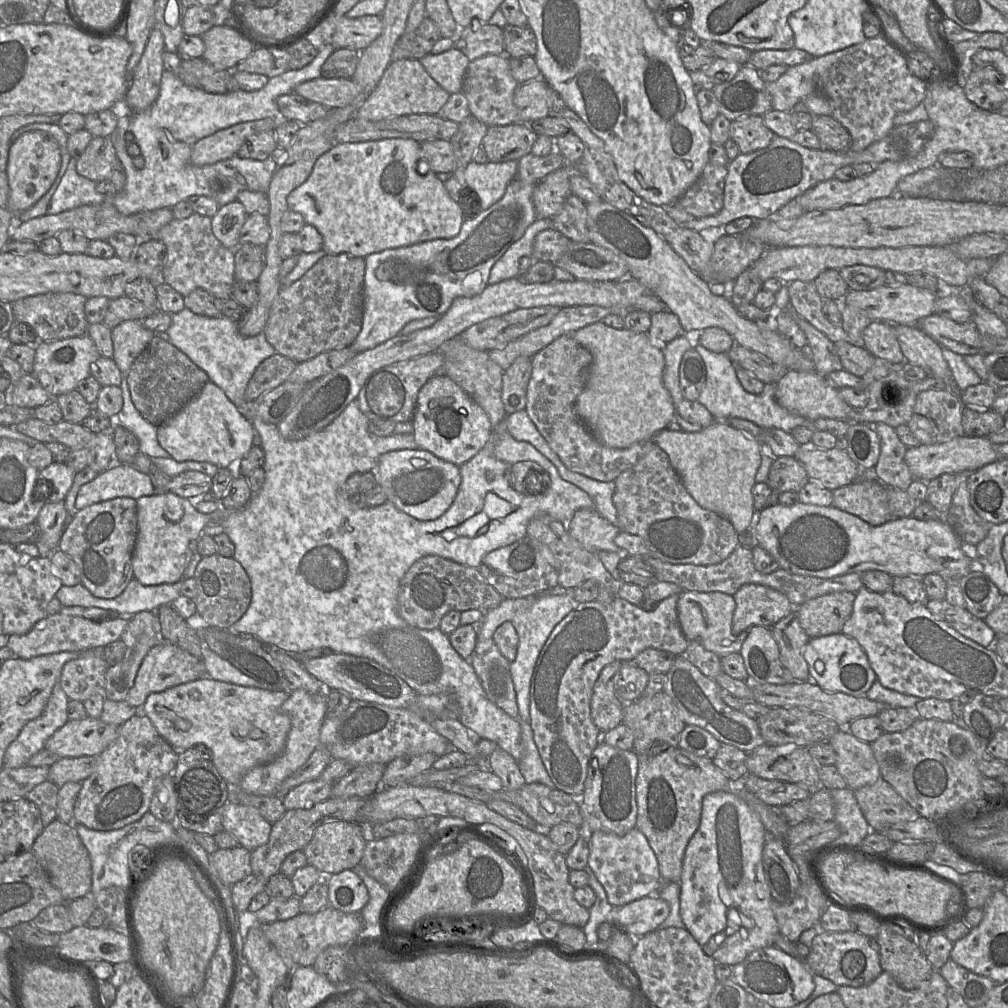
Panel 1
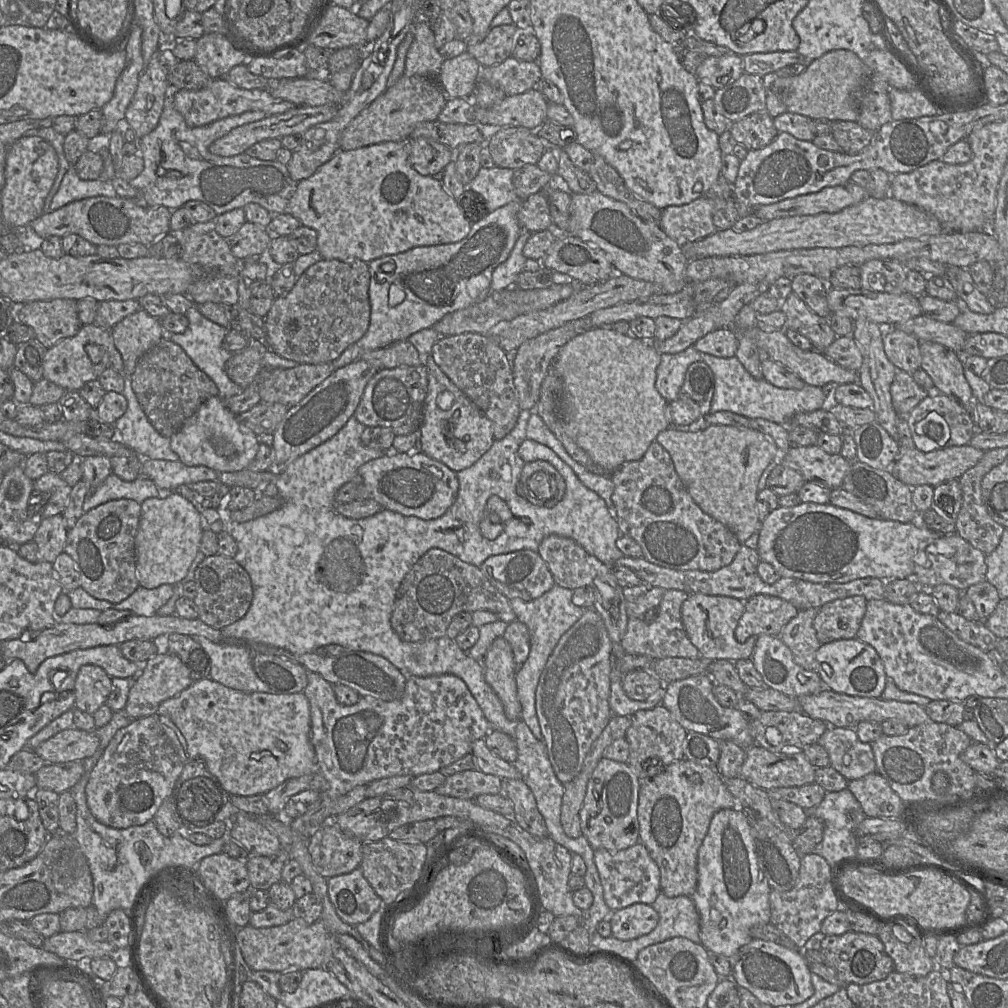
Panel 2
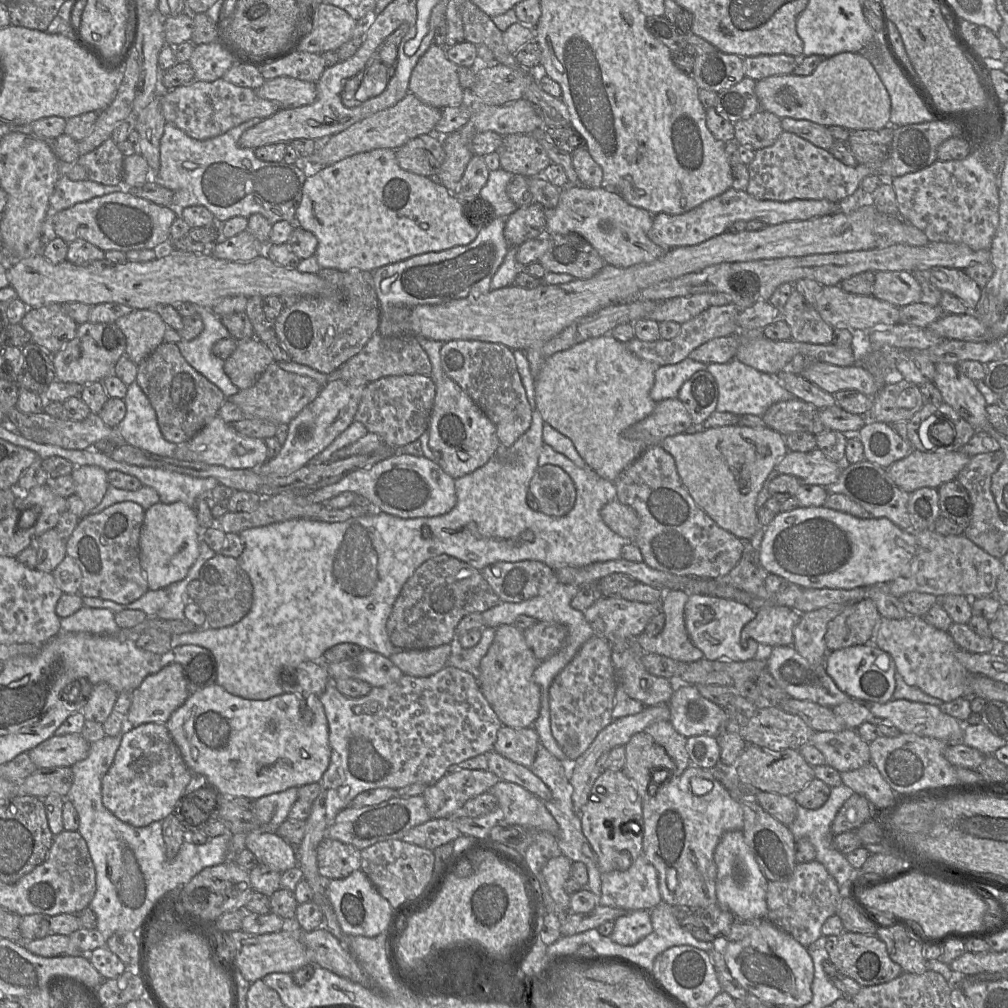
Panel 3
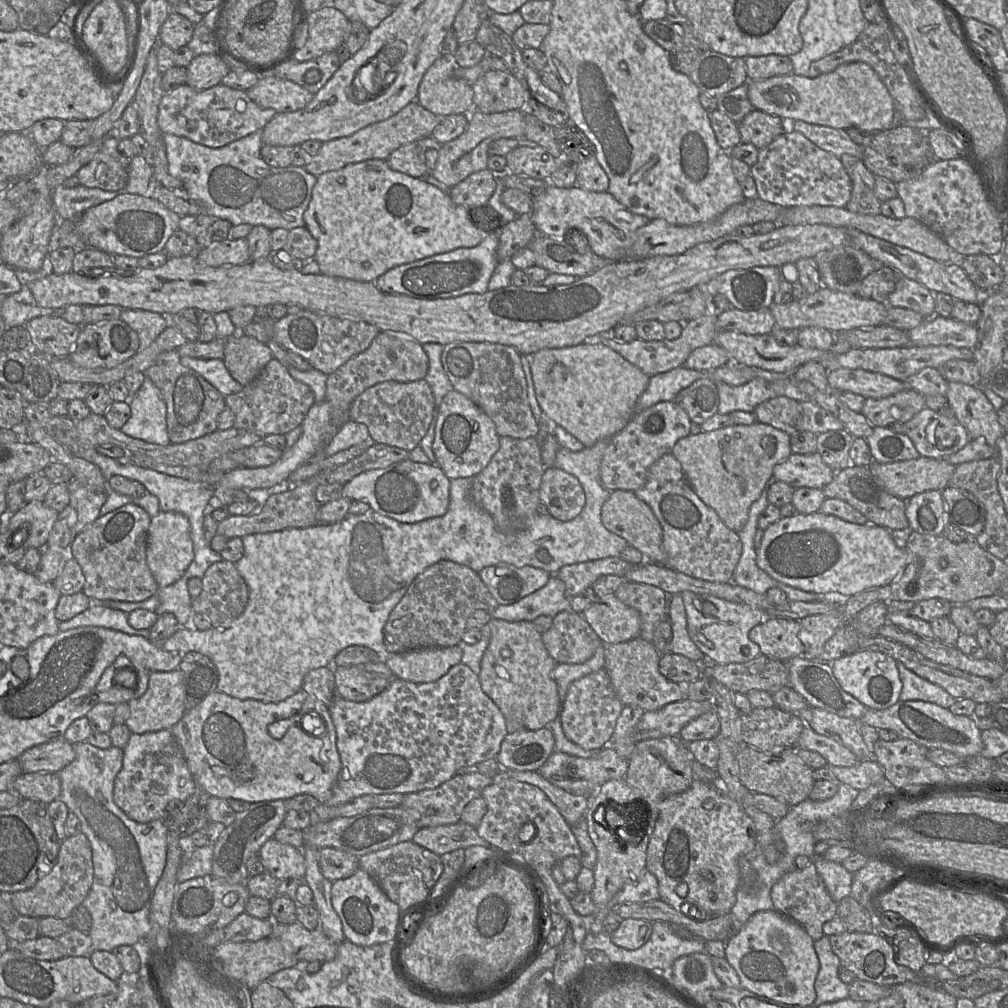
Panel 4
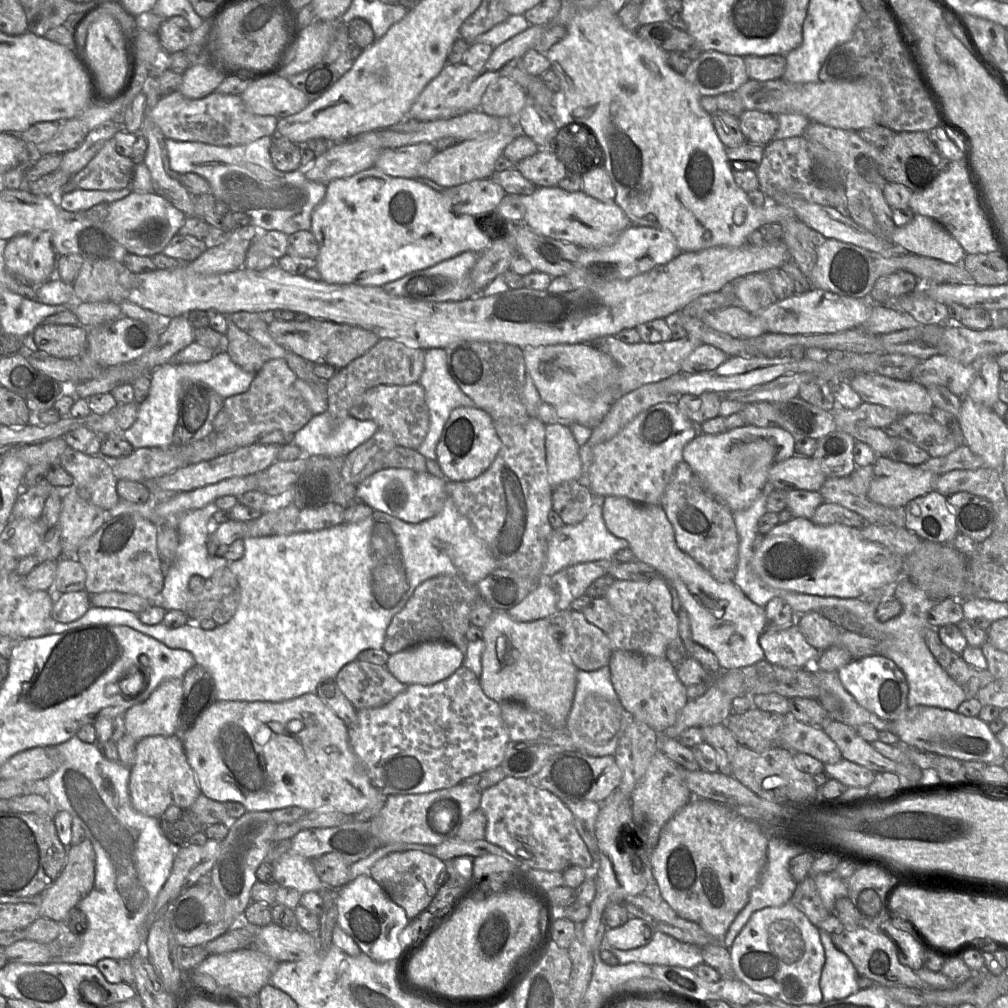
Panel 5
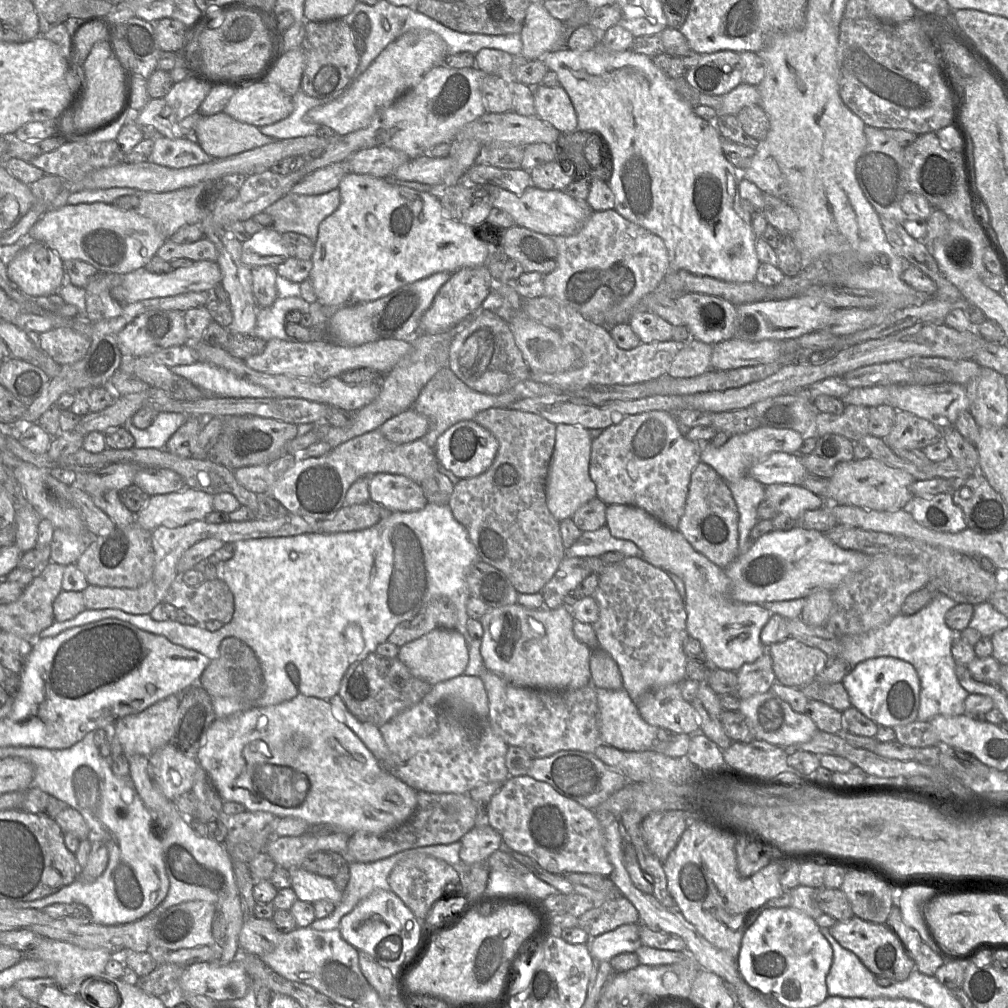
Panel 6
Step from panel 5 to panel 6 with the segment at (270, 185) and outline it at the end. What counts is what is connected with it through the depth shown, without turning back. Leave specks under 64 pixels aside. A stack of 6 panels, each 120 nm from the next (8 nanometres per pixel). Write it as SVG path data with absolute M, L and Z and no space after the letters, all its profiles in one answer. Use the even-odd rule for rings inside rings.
M160 136L154 139L153 151L149 156L148 162L169 168L185 168L208 163L214 159L222 158L213 158L201 148L198 142L191 141L186 137L169 139L165 136ZM338 188L320 195L288 193L267 207L264 212L273 219L272 228L284 234L295 232L316 243L320 223L340 205Z

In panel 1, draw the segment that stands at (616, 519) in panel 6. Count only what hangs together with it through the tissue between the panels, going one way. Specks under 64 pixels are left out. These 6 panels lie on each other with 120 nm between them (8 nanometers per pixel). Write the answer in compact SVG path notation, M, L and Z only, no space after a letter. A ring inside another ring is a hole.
M683 591L677 601L678 622L685 637L696 641L705 649L723 656L739 653L751 628L746 628L739 634L733 634L732 618L735 610L735 600L732 595L723 592Z

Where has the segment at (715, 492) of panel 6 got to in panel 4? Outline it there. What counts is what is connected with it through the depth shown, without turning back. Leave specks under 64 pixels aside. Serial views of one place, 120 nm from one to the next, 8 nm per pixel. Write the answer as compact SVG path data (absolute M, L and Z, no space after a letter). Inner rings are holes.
M672 453L664 454L650 467L645 485L634 493L652 509L662 527L665 566L706 581L732 582L742 553L739 536L692 490Z

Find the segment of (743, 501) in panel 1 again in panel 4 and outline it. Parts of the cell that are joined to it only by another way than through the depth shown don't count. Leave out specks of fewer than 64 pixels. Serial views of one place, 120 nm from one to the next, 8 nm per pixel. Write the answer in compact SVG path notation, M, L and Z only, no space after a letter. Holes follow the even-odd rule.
M755 422L751 425L729 425L725 428L680 438L671 453L680 462L685 478L697 496L712 508L723 523L734 532L745 525L750 506L756 501L769 478L774 466L791 455L790 435L768 424Z

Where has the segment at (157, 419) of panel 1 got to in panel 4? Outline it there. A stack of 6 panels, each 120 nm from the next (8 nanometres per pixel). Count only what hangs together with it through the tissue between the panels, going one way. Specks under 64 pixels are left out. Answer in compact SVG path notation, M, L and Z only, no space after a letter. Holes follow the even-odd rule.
M177 349L165 351L161 353L155 363L144 372L145 377L149 378L159 389L165 401L167 409L167 432L172 444L185 443L216 431L218 417L226 408L225 397L197 372L183 366L180 358Z

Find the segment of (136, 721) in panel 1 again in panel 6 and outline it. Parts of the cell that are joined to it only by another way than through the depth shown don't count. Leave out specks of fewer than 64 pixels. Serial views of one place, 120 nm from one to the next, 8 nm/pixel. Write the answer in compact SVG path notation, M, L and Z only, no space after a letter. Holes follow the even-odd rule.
M171 743L148 759L150 776L166 798L175 801L182 793L191 791L199 766L196 759L180 753Z

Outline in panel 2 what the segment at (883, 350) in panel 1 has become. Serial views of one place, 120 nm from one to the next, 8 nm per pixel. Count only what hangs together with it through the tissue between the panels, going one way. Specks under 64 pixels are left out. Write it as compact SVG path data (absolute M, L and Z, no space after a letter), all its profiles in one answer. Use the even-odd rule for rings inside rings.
M885 328L883 334L885 353L898 371L912 375L921 368L920 341L900 329Z

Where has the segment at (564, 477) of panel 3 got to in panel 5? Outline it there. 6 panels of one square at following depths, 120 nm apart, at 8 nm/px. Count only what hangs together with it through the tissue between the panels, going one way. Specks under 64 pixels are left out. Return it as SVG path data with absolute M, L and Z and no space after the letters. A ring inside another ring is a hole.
M578 480L564 482L552 490L553 511L558 513L565 525L581 523L588 515L594 494Z

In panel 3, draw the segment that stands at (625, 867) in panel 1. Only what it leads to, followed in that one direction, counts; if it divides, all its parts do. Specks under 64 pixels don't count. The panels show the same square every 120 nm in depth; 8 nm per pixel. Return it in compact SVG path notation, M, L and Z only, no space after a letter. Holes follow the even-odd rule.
M643 854L625 871L601 873L601 906L651 911L661 901L657 870Z

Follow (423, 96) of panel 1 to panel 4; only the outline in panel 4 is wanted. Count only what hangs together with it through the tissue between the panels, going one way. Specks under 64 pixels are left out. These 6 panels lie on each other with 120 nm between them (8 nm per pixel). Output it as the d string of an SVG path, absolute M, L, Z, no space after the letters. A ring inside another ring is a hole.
M416 100L410 102L390 118L370 124L354 134L322 143L319 152L312 156L305 170L316 177L323 173L343 168L348 164L370 159L386 160L399 147L431 136L440 117L422 107Z

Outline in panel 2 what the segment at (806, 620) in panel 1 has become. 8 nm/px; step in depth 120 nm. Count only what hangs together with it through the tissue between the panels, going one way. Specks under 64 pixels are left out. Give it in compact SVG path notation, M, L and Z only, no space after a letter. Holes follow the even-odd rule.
M863 596L837 599L822 605L813 620L816 636L821 644L856 638L866 611Z

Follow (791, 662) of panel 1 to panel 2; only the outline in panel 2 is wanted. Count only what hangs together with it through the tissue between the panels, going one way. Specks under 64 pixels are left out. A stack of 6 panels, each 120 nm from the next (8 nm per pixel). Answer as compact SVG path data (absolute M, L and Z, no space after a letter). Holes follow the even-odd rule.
M818 608L799 610L781 630L779 637L789 647L794 661L805 670L816 671L816 651L821 646L813 620Z

